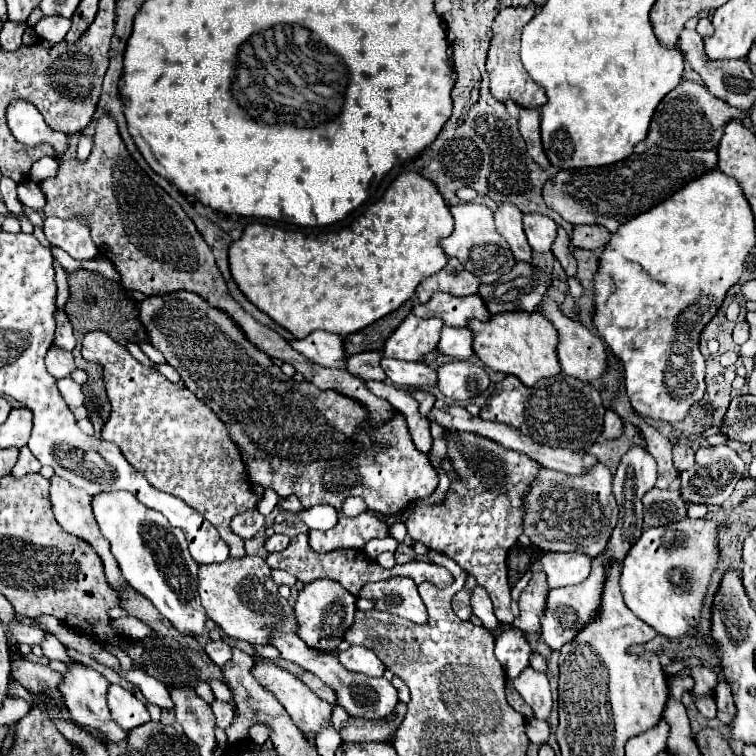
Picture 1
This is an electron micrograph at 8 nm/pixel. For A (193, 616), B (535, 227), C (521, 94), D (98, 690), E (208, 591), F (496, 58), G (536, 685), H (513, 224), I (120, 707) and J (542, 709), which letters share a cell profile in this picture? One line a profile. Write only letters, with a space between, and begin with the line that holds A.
A
B
C F
D
E
G J
H
I

